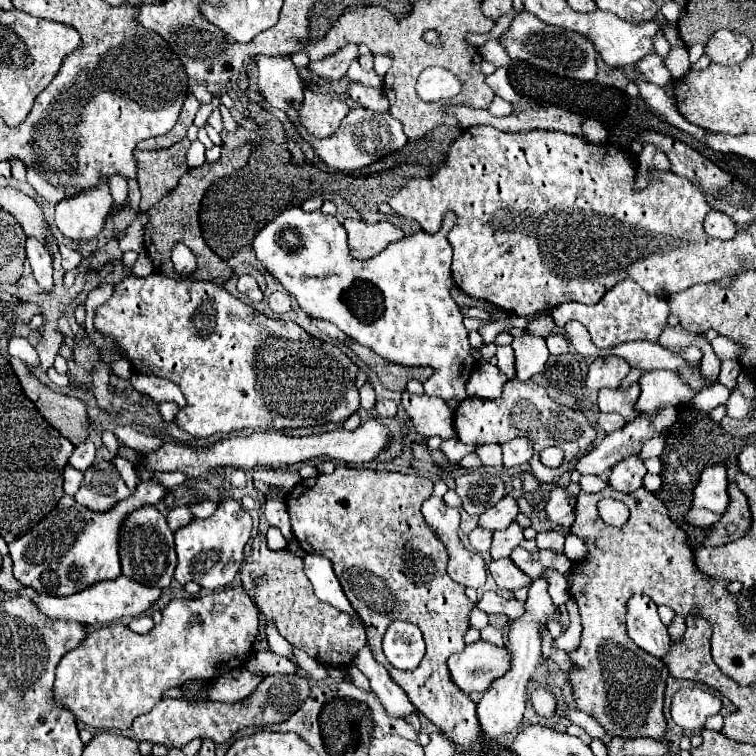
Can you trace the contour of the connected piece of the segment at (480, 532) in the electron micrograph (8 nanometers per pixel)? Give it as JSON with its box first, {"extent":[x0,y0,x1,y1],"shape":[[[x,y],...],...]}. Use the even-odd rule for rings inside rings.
{"extent":[469,527,493,553],"shape":[[[477,527],[469,533],[469,541],[477,553],[487,553],[491,549],[491,543],[493,543],[493,533],[489,529]]]}

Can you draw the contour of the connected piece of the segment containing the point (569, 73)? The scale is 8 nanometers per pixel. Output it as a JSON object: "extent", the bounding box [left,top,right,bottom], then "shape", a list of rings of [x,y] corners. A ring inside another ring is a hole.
{"extent":[503,11,597,81],"shape":[[[525,11],[519,13],[511,21],[503,45],[511,59],[527,61],[535,67],[541,67],[545,71],[551,71],[551,73],[557,73],[563,77],[571,77],[571,79],[579,79],[579,81],[593,81],[597,75],[597,63],[595,63],[597,51],[585,35],[561,29],[561,27],[545,25],[541,19],[533,17],[531,13],[525,13]]]}

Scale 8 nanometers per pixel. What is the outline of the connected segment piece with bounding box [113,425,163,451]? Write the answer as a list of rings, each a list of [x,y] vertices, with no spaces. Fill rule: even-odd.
[[[121,425],[121,427],[117,427],[113,433],[115,433],[115,437],[117,437],[121,443],[125,443],[127,447],[131,447],[131,449],[135,449],[135,451],[157,451],[157,449],[163,445],[163,441],[159,441],[159,437],[141,435],[141,433],[137,433],[133,427],[129,427],[129,425]]]

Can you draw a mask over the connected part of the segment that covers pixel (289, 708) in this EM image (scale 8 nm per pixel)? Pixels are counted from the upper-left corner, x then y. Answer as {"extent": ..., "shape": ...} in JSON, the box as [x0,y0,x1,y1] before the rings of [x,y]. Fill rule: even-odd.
{"extent":[133,675,311,747],"shape":[[[271,675],[265,677],[257,689],[237,703],[217,703],[217,701],[191,701],[191,699],[167,699],[163,697],[149,713],[137,717],[133,721],[133,733],[137,741],[151,741],[151,743],[163,743],[167,747],[181,747],[189,743],[191,739],[211,739],[211,741],[229,741],[231,735],[247,725],[263,727],[273,725],[289,719],[309,697],[311,687],[307,677],[301,675]]]}

